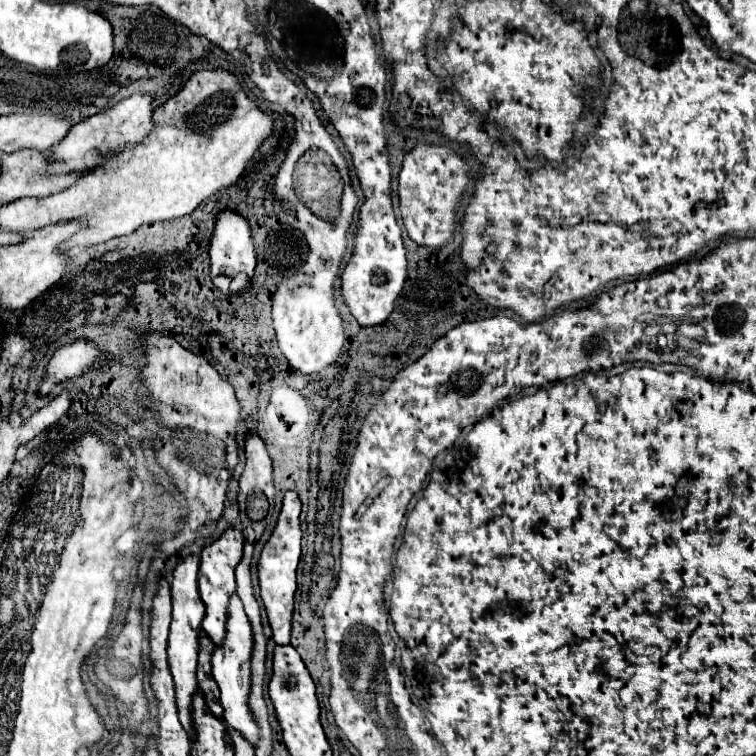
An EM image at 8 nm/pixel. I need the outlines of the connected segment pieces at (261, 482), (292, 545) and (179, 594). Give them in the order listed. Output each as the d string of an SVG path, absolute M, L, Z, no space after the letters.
M251 432L245 438L245 468L239 478L239 510L245 510L247 506L247 494L251 490L263 490L267 500L273 504L275 486L273 486L273 470L271 470L271 458L265 450L263 440Z
M287 492L283 498L283 508L279 512L277 524L273 528L271 538L261 550L259 564L257 564L257 576L259 576L259 588L261 588L261 600L267 610L269 624L273 628L273 640L275 644L289 644L291 636L291 616L293 616L293 596L295 596L295 572L301 556L301 528L299 528L299 512L301 502L295 492Z
M191 554L183 558L171 580L171 602L173 602L173 620L169 628L169 640L167 640L167 662L173 674L175 682L175 700L177 700L177 710L179 710L179 720L185 726L187 734L191 736L193 726L189 726L189 698L193 698L193 690L199 690L195 670L197 670L197 634L201 630L201 620L205 616L205 606L199 598L197 590L197 572L199 572L199 554Z

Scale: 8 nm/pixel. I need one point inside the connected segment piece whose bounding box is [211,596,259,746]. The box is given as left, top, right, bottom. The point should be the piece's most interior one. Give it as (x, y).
(230, 662)

